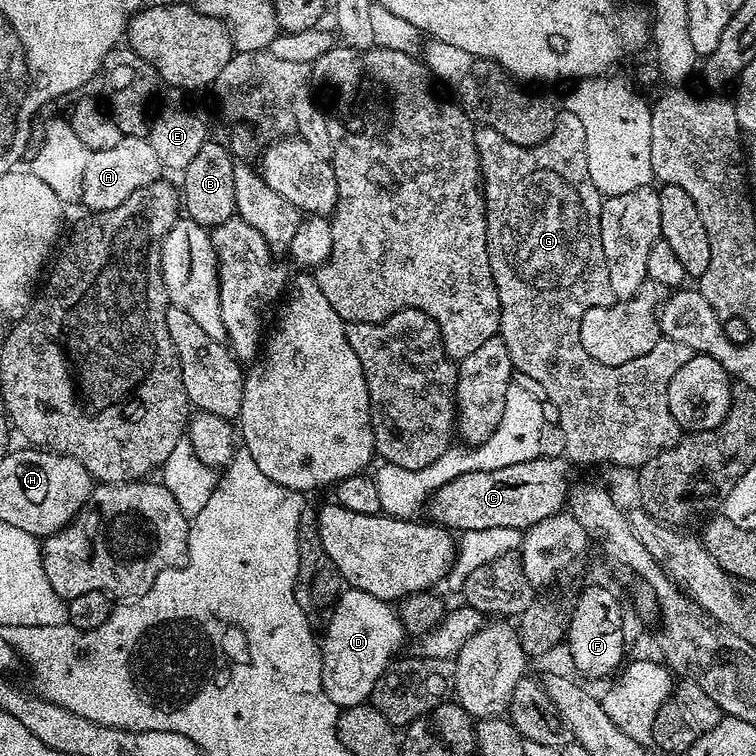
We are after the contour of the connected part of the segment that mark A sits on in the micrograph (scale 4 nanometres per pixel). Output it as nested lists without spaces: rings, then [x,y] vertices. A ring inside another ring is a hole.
[[[121,136],[118,146],[111,150],[98,150],[91,153],[86,162],[86,174],[82,174],[81,205],[85,204],[89,213],[95,214],[114,210],[114,206],[122,206],[134,190],[142,190],[142,186],[150,186],[161,179],[162,169],[158,162],[158,154],[154,146],[143,136]]]

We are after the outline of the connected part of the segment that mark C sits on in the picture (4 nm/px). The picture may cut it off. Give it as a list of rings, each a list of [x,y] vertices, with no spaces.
[[[542,454],[530,462],[518,462],[498,470],[467,472],[454,478],[431,493],[426,505],[426,512],[432,515],[431,523],[463,534],[470,530],[494,530],[494,526],[525,530],[550,518],[567,505],[570,493],[569,461],[557,456]]]

